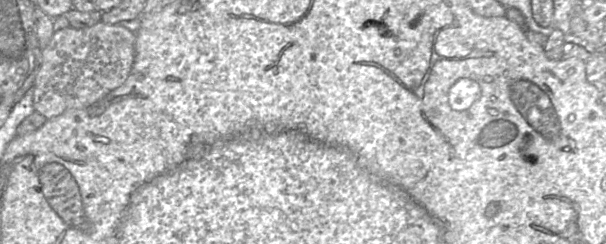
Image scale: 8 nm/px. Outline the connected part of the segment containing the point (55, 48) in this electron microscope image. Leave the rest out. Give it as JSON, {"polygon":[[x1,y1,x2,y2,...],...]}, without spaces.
{"polygon":[[100,21,89,28,74,29,69,26,54,31,50,42,41,51,41,63,32,88,34,110,49,120,69,109,86,108,96,103,126,81,135,55,136,34,119,24,109,25]]}

